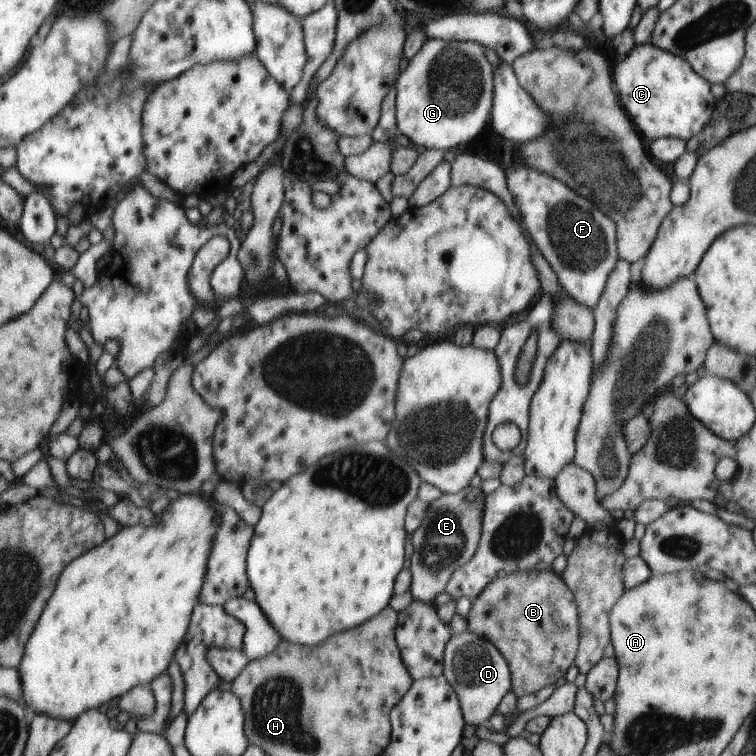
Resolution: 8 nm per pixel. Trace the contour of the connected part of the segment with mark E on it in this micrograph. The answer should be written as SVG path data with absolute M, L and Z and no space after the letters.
M468 485L455 493L442 495L427 504L427 511L420 526L412 533L412 555L410 558L411 593L413 598L433 606L436 595L444 592L449 578L459 564L467 563L476 552L483 527L483 512L486 495L480 487Z

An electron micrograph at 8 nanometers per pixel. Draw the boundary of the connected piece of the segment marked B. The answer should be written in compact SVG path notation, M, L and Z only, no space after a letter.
M552 568L498 575L475 599L471 599L471 608L465 617L467 630L490 641L507 660L511 672L511 691L517 698L555 685L575 662L579 649L577 602L561 574L555 573Z

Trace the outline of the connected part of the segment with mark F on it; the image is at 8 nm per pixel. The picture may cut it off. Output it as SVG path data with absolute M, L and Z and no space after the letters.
M558 46L533 50L518 57L512 66L520 86L547 113L548 126L539 137L520 144L522 160L534 170L508 170L506 184L519 210L523 228L556 273L563 291L577 303L592 309L619 258L632 264L649 253L660 224L675 207L670 201L672 184L652 162L650 152L644 150L639 132L634 130L614 94L606 60L592 48L582 48L578 52L562 51Z

